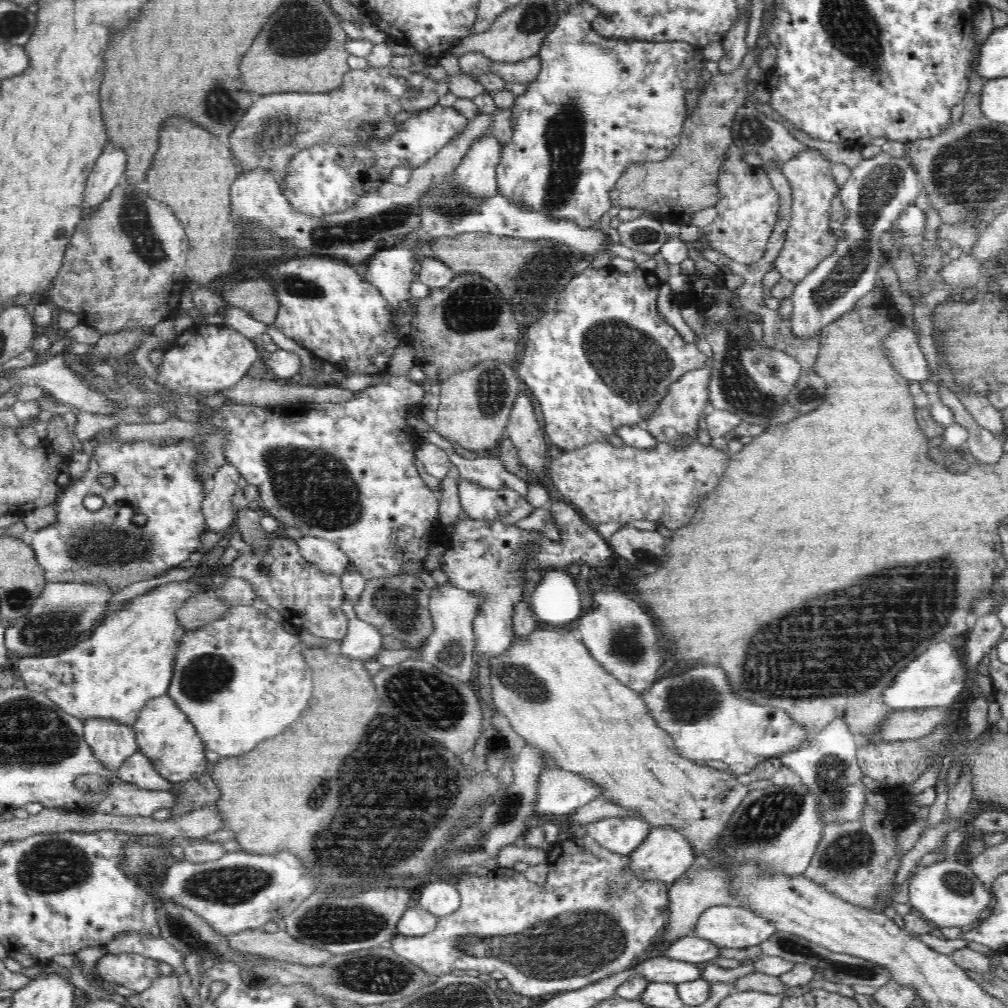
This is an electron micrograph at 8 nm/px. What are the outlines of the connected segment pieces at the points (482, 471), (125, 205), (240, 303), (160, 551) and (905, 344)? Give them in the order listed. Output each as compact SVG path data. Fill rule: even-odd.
M418 428L418 435L422 436L427 443L442 447L448 453L451 464L457 467L462 479L474 482L484 488L491 488L493 491L508 487L523 497L526 496L529 482L508 471L496 451L490 451L487 456L482 458L466 459L458 455L450 442L436 432L430 432L430 430L422 432L422 428Z
M129 182L126 186L116 186L116 188L112 190L110 198L104 200L104 202L96 208L96 212L92 212L90 216L84 216L82 222L77 224L76 230L70 237L68 246L66 247L62 266L57 272L56 278L54 278L53 284L49 289L52 304L54 307L60 308L63 311L74 313L75 316L78 316L81 324L94 328L102 335L126 330L130 330L131 332L134 332L135 330L152 331L154 326L159 322L169 319L171 316L179 314L180 312L179 307L181 304L182 293L186 284L188 284L184 270L184 264L186 264L187 260L186 256L188 256L190 251L188 250L188 244L189 242L186 240L186 234L184 234L182 224L178 222L178 218L174 216L174 212L172 212L166 204L162 204L162 202L158 202L158 200L152 200L146 192L140 192L134 184L130 184Z
M266 278L240 281L222 292L222 299L231 307L241 308L254 320L268 327L275 326L275 319L280 310L276 291Z
M111 430L98 432L93 443L93 456L88 470L81 478L71 479L55 502L56 520L47 527L34 531L31 542L39 567L45 573L47 582L77 582L82 584L105 584L112 592L118 592L130 584L151 580L170 572L194 552L200 550L200 536L206 530L206 517L202 513L208 482L200 481L196 460L202 456L198 445L189 440L119 442L111 438ZM102 474L110 474L114 484L104 487L98 482ZM96 494L104 499L102 508L88 510L82 501L86 496ZM136 514L146 516L144 526L132 523Z
M902 323L902 326L898 326L882 342L882 346L890 365L894 365L898 375L906 380L924 382L930 380L930 371L928 371L928 361L916 339L917 335Z

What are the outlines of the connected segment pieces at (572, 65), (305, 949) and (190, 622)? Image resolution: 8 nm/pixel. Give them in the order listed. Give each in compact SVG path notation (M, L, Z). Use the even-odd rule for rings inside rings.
M579 2L570 5L568 10L558 11L556 26L546 36L539 53L541 72L526 87L526 92L515 98L511 112L512 142L502 146L502 158L497 166L498 190L512 203L520 203L534 211L540 211L554 219L574 220L582 228L590 228L598 222L611 207L609 192L617 180L626 172L630 164L644 162L662 162L681 142L682 126L686 120L686 94L694 90L700 81L700 72L705 68L706 59L701 48L683 42L642 41L630 38L601 37L592 26L592 20L601 14L601 10L588 3Z
M262 927L228 935L227 939L234 950L294 964L319 965L334 956L331 952L294 940L286 931L268 933Z
M207 592L206 594L196 594L196 596L192 596L190 602L182 604L176 612L176 617L178 617L178 623L190 631L206 626L214 620L220 620L226 616L228 608L228 603L222 597Z

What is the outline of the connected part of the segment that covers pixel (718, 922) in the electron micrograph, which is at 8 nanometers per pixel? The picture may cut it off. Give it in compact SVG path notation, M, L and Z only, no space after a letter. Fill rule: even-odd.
M723 904L708 908L697 921L694 935L724 948L743 949L768 940L777 928L748 908Z

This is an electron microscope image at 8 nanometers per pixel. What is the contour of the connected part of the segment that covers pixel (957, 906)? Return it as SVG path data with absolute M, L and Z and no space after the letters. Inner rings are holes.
M955 858L934 862L918 867L909 884L909 905L924 915L924 919L935 927L949 929L971 928L980 923L982 912L990 903L991 889L986 889L982 881L974 874L967 860L958 862Z

